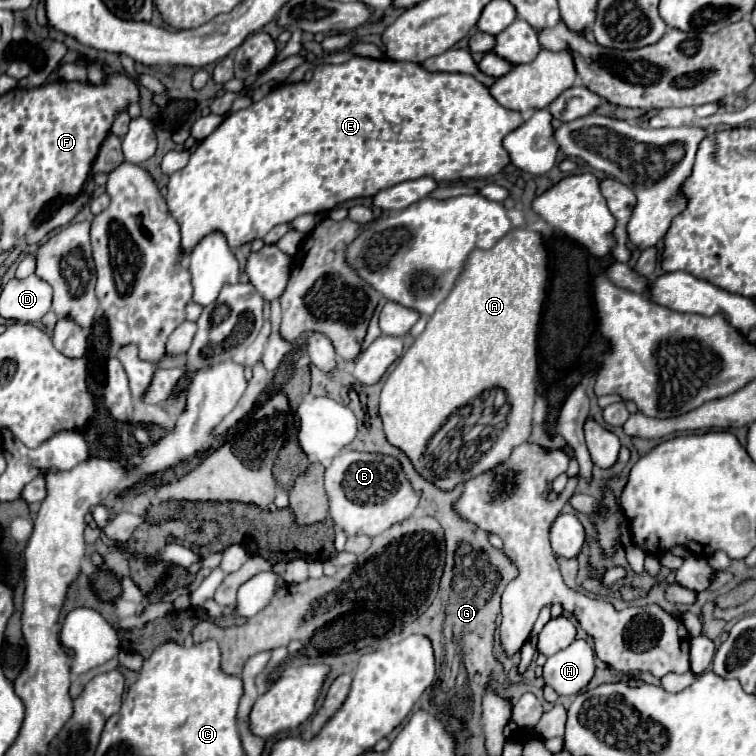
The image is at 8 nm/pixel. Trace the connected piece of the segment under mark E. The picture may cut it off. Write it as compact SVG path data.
M352 57L350 61L342 65L318 65L314 69L314 77L310 81L298 81L298 83L282 83L272 89L264 99L252 103L250 107L232 113L228 119L224 119L218 129L208 135L196 151L190 155L190 161L184 169L176 171L170 175L168 183L168 193L166 193L166 203L172 213L172 217L178 221L180 231L182 231L182 249L184 253L192 251L192 247L208 233L212 231L222 231L228 239L228 245L232 249L252 243L254 239L262 239L274 225L280 223L290 223L298 215L306 213L324 213L334 207L338 207L344 201L358 199L358 197L374 197L378 191L388 189L392 185L398 185L402 181L410 179L420 179L420 177L434 177L438 183L442 181L458 181L458 179L484 179L500 173L508 163L508 151L502 147L502 139L518 129L524 123L522 113L512 111L502 107L488 91L486 85L476 81L472 75L464 73L432 73L426 71L420 63L410 63L410 61L392 61L392 59L370 59L370 57Z

